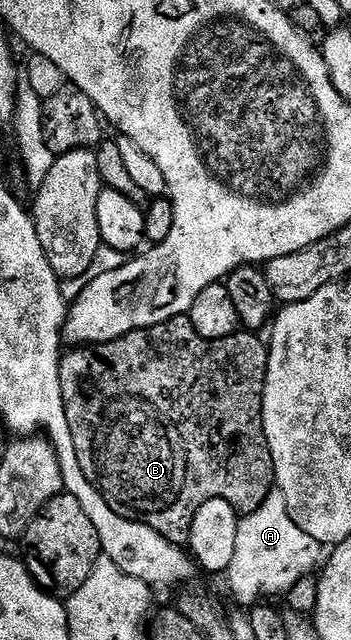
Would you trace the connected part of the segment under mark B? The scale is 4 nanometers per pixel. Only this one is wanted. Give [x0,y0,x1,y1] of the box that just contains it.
[59,314,276,545]

